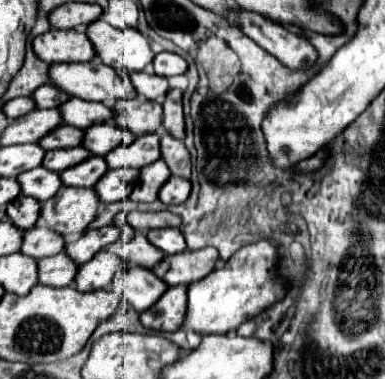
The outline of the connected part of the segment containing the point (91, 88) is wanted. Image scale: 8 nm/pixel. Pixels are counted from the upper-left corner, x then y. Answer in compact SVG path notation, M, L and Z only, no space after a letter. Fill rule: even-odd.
M95 58L91 62L77 62L77 64L53 64L49 68L49 78L57 88L67 92L69 96L77 96L81 100L105 102L107 106L111 106L113 102L117 102L121 98L137 96L133 84L131 84L129 73L124 70L121 75L117 70L113 70L111 66L105 66L99 58Z

